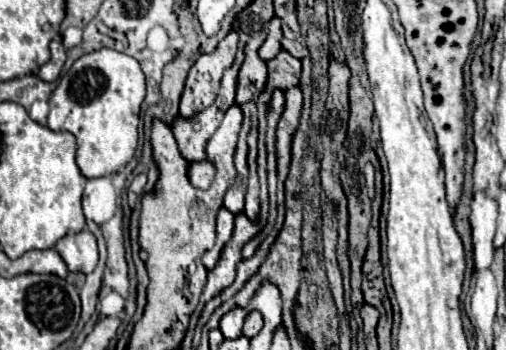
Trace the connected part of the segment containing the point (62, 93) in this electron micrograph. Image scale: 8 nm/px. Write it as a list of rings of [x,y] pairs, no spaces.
[[[114,49],[82,55],[60,79],[50,97],[48,127],[68,131],[78,143],[78,167],[84,177],[108,177],[134,159],[138,145],[140,107],[146,97],[146,79],[140,63]]]

